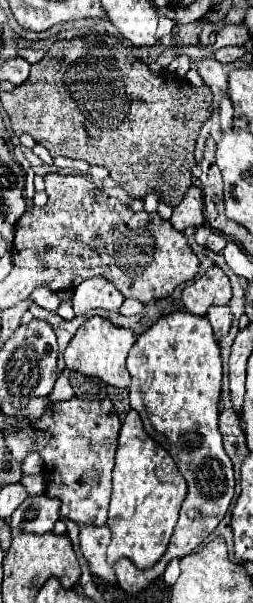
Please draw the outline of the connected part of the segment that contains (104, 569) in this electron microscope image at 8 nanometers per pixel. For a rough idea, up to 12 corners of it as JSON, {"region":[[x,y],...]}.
{"region":[[81,526],[81,554],[91,574],[115,584],[107,562],[111,530]]}

